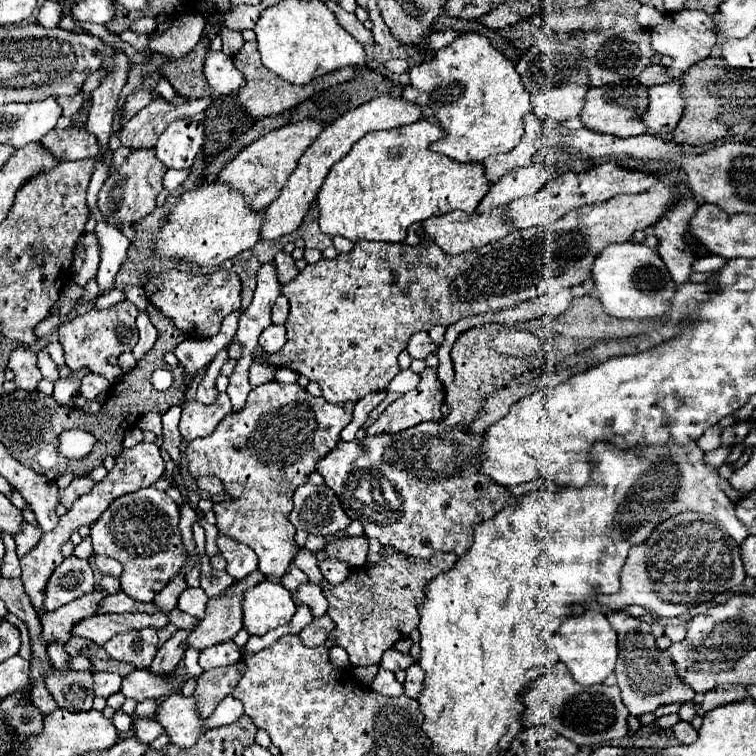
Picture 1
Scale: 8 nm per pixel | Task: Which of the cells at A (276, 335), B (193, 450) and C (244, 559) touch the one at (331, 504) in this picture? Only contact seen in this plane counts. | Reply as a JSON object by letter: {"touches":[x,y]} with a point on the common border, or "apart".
{"A":"apart","B":{"touches":[293,506]},"C":"apart"}

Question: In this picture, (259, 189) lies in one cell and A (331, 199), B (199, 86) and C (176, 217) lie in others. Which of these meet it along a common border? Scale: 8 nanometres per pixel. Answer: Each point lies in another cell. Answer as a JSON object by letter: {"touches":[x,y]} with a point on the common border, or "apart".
{"A":"apart","B":"apart","C":{"touches":[241,194]}}

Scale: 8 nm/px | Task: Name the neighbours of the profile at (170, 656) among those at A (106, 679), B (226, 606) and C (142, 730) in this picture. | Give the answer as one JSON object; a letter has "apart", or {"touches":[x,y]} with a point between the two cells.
{"A":"apart","B":{"touches":[184,640]},"C":"apart"}

